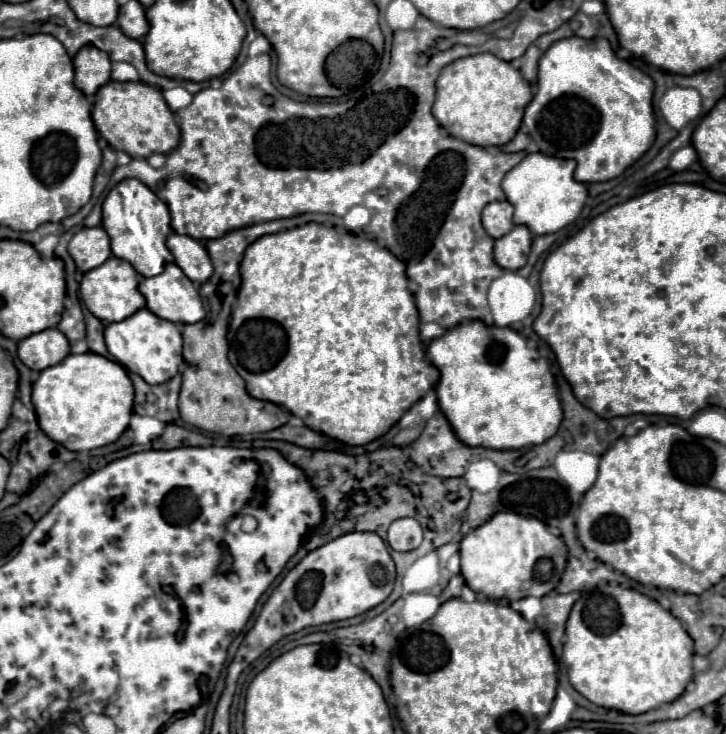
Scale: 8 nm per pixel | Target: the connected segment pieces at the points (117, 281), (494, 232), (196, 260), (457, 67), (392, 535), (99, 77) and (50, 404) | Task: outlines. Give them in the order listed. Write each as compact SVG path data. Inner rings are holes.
M110 256L102 266L84 274L80 282L80 298L84 300L86 308L102 322L120 322L132 316L132 312L146 306L146 300L138 290L138 282L140 282L138 272L126 260Z
M506 200L504 202L490 202L482 210L482 226L488 232L488 236L500 238L500 236L508 234L514 228L512 214L514 214L514 208Z
M170 234L168 236L168 248L176 258L176 264L182 268L182 272L196 284L202 284L212 276L214 268L210 262L210 256L206 248L190 238L190 236L180 236L180 234Z
M476 54L460 58L446 66L436 82L436 102L432 114L454 138L474 146L504 146L520 124L526 106L532 100L530 84L508 62L492 54Z
M400 518L400 520L394 520L390 524L390 528L388 528L388 544L394 550L408 552L408 550L418 548L420 542L422 542L422 528L420 528L420 524L416 524L416 520Z
M84 46L74 56L76 88L80 88L86 96L92 96L100 86L104 86L110 80L110 68L112 62L106 52L98 50L96 46Z
M70 354L60 364L40 372L32 388L42 432L68 450L92 450L112 444L128 428L132 416L134 388L126 370L100 354Z

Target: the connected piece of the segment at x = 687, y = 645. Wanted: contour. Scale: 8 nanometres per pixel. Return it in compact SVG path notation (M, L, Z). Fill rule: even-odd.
M614 586L608 592L584 592L572 606L566 622L566 642L562 660L568 668L570 684L592 704L614 708L624 714L644 714L660 704L676 700L686 684L692 680L694 646L682 622L664 610L656 600L636 592Z

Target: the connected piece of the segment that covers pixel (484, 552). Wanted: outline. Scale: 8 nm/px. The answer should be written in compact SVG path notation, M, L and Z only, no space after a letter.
M498 512L486 524L468 532L460 542L461 574L466 584L486 598L500 598L500 600L520 600L526 596L546 596L556 588L560 576L566 566L566 546L560 536L548 532L546 524L530 516L522 516L516 512Z

